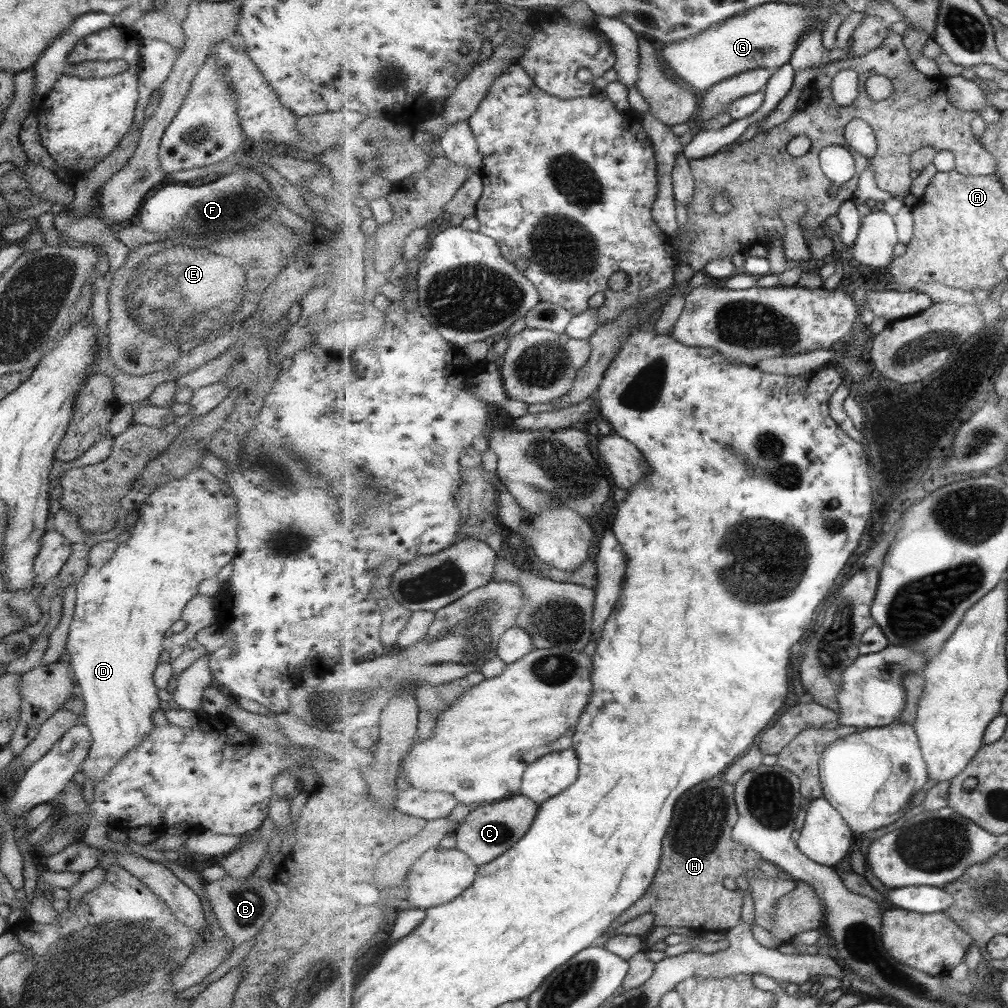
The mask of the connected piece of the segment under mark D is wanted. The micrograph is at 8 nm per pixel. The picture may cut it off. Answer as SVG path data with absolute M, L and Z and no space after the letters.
M199 467L192 470L186 476L180 476L173 480L167 479L165 484L158 487L140 504L140 515L132 528L128 529L129 539L119 542L115 552L103 566L99 568L89 567L85 574L76 582L76 597L74 600L74 611L69 623L69 633L65 642L65 653L69 653L69 664L73 670L74 680L77 681L81 699L85 704L83 718L85 726L89 729L92 741L88 746L87 755L81 764L81 772L91 782L91 785L103 781L107 777L107 771L113 769L113 765L133 746L137 746L152 730L153 722L151 714L159 709L159 698L157 688L153 683L153 671L162 654L162 643L166 642L166 633L169 632L171 624L180 619L180 612L187 601L198 593L198 584L206 578L215 577L219 569L235 556L237 548L237 509L235 495L223 481L215 479L211 473Z

